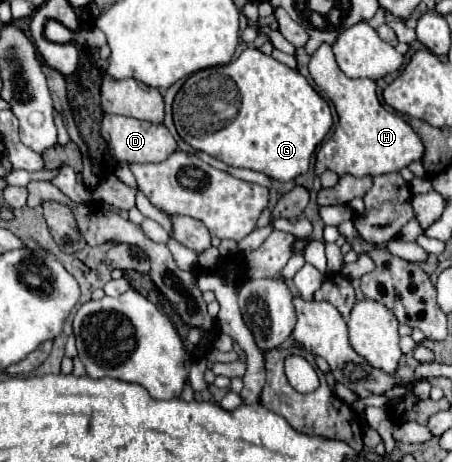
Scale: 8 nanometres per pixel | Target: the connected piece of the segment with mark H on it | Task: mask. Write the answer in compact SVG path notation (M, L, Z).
M329 43L311 55L309 73L319 89L333 101L339 115L339 125L335 127L331 139L317 151L315 173L321 175L325 169L341 175L353 177L377 177L391 171L401 171L413 161L421 161L425 149L421 147L419 135L409 127L405 119L387 111L377 99L377 83L373 79L349 79L337 65Z

